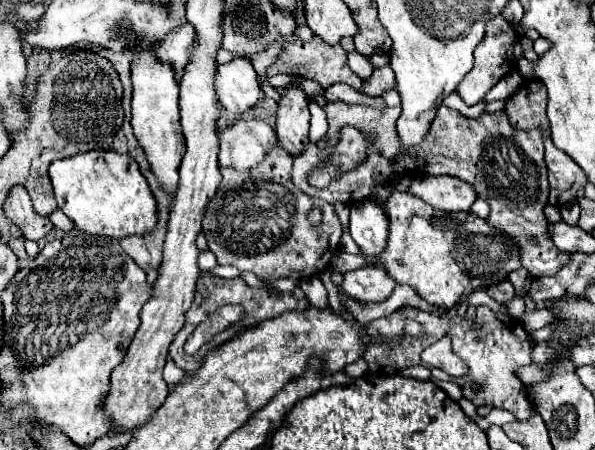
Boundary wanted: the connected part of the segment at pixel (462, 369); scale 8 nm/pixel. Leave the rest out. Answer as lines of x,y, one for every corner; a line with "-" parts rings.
444,337
440,341
436,341
434,345
430,345
424,353
422,353
422,361
426,365
432,365
432,367
438,367
450,375
466,375
468,373
468,367
466,363
452,353
452,347
450,347
450,337

